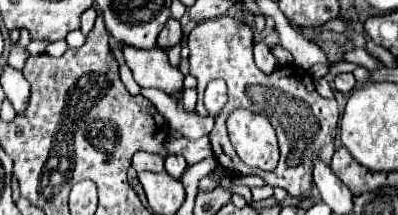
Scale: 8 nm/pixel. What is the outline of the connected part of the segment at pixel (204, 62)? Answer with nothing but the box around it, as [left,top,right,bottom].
[188,17,338,197]

